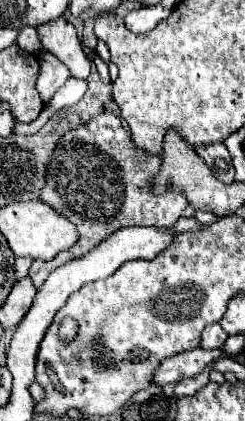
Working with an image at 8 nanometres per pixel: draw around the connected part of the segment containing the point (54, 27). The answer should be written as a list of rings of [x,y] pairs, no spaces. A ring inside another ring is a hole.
[[[62,16],[58,20],[52,20],[44,26],[38,26],[36,30],[38,30],[38,36],[40,36],[40,42],[42,42],[44,50],[48,50],[62,64],[66,64],[70,68],[72,76],[86,78],[90,74],[92,64],[86,58],[86,54],[82,52],[76,30],[66,16]]]

